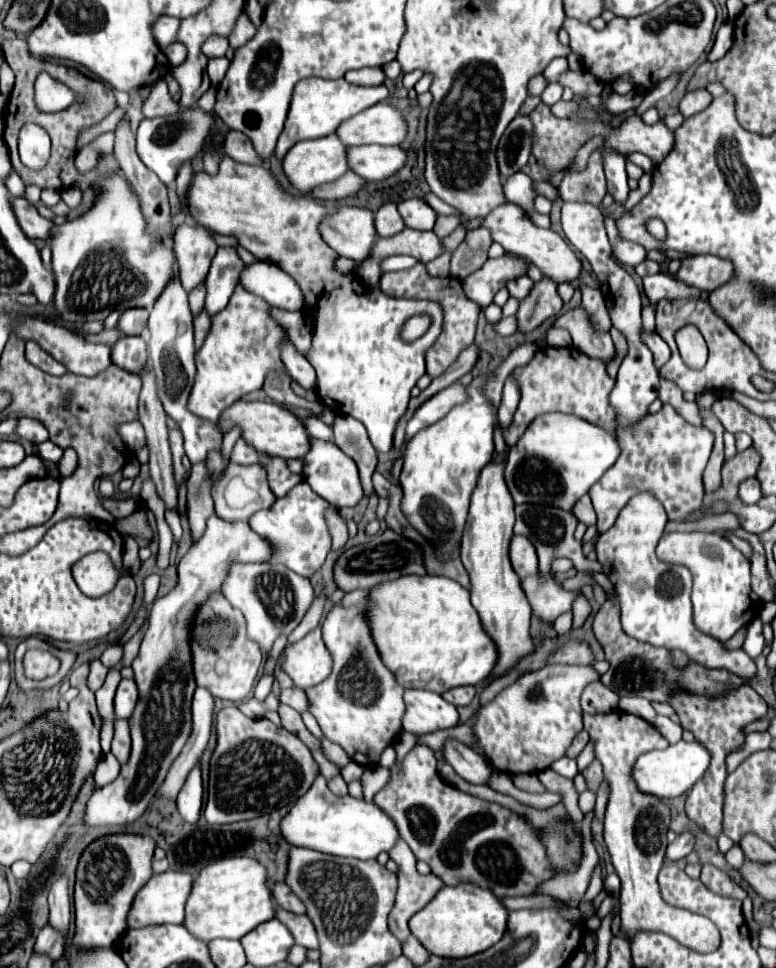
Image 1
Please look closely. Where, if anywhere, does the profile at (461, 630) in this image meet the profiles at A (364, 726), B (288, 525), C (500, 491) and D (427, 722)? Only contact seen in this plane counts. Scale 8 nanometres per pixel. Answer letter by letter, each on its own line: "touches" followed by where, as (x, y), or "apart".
A: touches (378, 650)
B: apart
C: touches (484, 631)
D: touches (423, 689)

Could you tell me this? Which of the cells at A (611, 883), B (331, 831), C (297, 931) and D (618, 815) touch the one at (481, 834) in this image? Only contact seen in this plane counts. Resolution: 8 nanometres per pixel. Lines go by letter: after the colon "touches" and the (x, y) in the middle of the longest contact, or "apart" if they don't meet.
A: apart
B: touches (388, 817)
C: apart
D: apart

